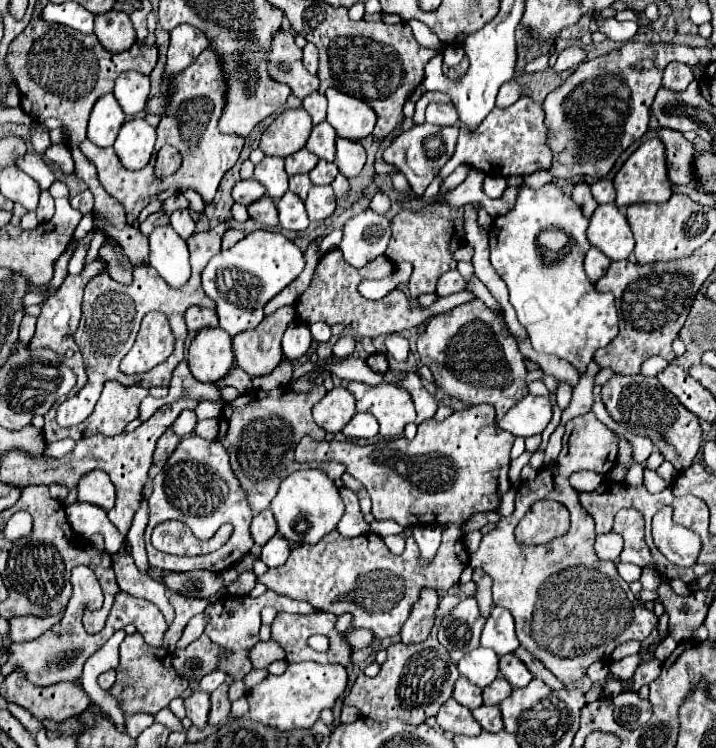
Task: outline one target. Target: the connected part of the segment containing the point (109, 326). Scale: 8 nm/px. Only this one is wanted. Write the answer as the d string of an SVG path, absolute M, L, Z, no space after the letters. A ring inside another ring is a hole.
M218 224L212 230L204 230L198 232L194 236L188 238L188 248L190 248L190 264L192 264L192 278L186 282L186 286L182 286L180 290L168 288L168 284L156 274L156 270L152 266L136 266L138 272L134 274L132 284L120 284L116 280L110 278L108 270L104 268L104 272L100 272L100 276L94 276L88 284L86 284L86 294L84 294L84 302L82 302L82 320L78 326L78 332L74 334L76 344L82 350L84 362L86 362L86 372L88 372L88 384L74 394L72 398L64 400L58 406L58 424L60 426L76 426L82 420L86 420L96 402L98 396L102 392L104 382L106 380L116 380L123 385L141 384L142 387L150 389L151 387L168 387L172 370L182 362L184 358L184 342L186 342L186 324L184 324L184 312L188 306L208 306L208 308L216 308L216 302L210 300L200 284L200 274L204 270L204 266L220 252L220 240L224 234L224 226ZM150 310L158 310L164 312L168 318L168 324L176 336L176 348L172 352L172 356L168 356L168 360L164 360L162 364L154 366L150 372L143 373L141 376L126 376L118 370L118 362L122 360L122 356L132 348L134 338L138 334L138 326L142 322L142 318L150 312Z

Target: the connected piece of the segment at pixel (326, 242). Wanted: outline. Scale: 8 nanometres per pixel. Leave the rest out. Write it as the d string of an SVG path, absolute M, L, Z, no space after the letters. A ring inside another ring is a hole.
M342 228L332 230L328 236L324 236L322 246L320 246L320 254L328 252L328 250L332 250L332 248L338 248L338 246L340 246L340 240L342 240Z

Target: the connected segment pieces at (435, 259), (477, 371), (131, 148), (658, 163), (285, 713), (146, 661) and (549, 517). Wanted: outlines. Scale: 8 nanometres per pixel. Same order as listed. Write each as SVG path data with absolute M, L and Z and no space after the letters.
M430 202L422 210L402 210L392 218L392 238L386 248L386 258L394 264L402 260L412 262L414 272L410 276L408 288L410 298L418 300L418 296L436 290L436 282L444 272L456 268L458 262L454 258L454 250L464 244L464 208L452 208L446 202Z
M478 298L434 316L426 332L418 336L418 354L420 362L432 370L438 388L468 406L472 402L490 402L496 408L496 420L528 394L528 370L516 338L508 332L504 316Z
M144 118L124 122L114 142L114 152L128 170L140 170L148 164L156 142L154 128Z
M650 138L636 148L636 152L622 164L622 168L614 176L614 188L616 188L616 206L620 210L626 210L628 206L640 202L660 204L672 196L664 164L664 146L658 138Z
M300 662L290 664L282 676L268 674L258 686L254 686L246 698L250 704L248 716L264 726L280 728L282 732L312 728L324 708L332 708L348 686L346 668L340 664L316 664Z
M139 632L127 635L120 644L120 664L116 668L116 682L108 690L110 696L116 698L124 716L132 716L138 712L155 715L170 704L170 700L182 696L188 688L188 680L180 678L172 668L172 654L164 648L152 648L144 641Z
M536 502L516 528L516 542L524 546L548 544L568 530L566 508L558 502Z

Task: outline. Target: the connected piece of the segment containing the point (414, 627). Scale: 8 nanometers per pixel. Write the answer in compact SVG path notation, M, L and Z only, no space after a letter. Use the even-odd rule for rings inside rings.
M424 590L420 600L414 604L412 614L408 616L406 624L402 626L402 642L412 644L412 642L424 642L434 626L436 610L438 610L438 594L434 590Z

